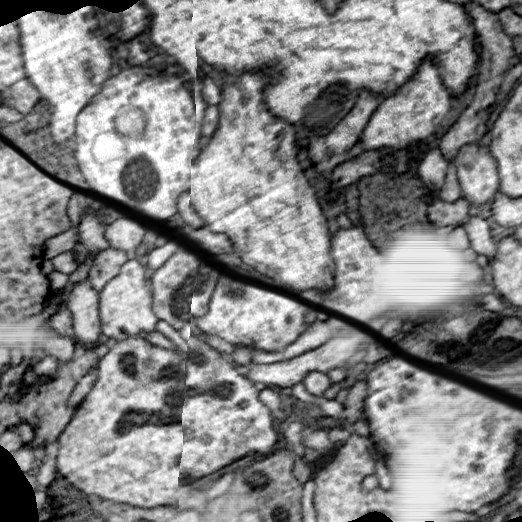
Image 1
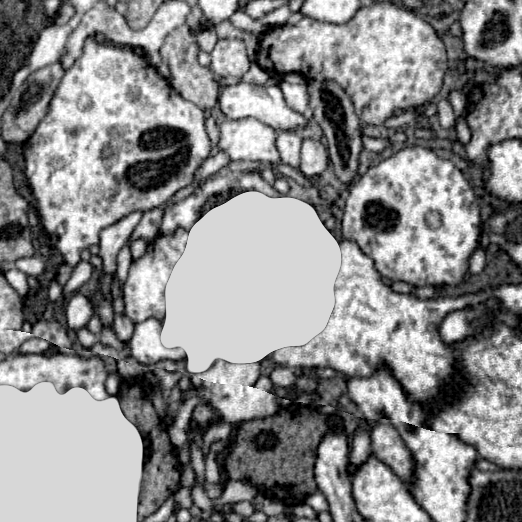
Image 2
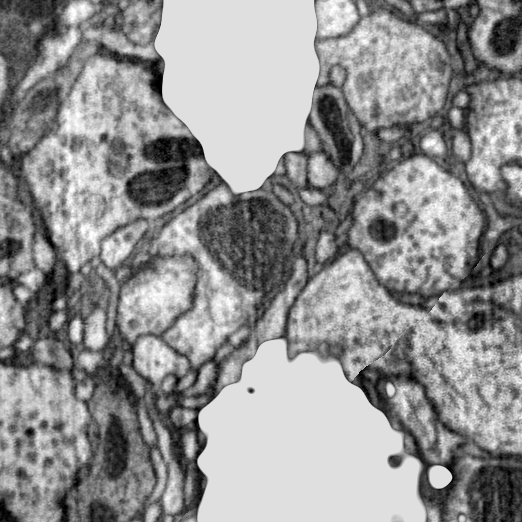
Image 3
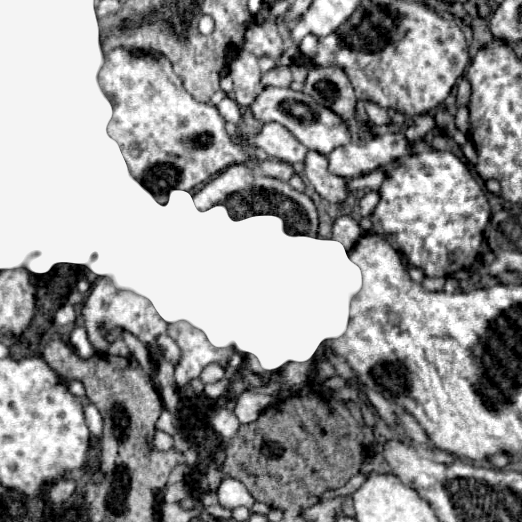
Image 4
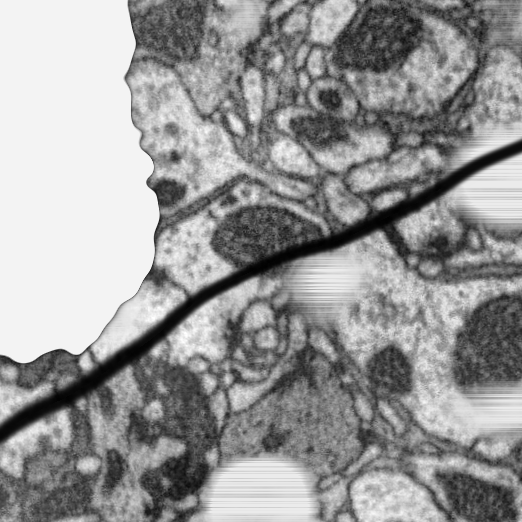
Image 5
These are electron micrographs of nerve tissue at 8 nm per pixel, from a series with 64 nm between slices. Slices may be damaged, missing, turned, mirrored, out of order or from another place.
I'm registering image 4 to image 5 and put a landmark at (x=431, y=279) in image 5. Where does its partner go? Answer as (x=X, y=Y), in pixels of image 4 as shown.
(x=438, y=290)

